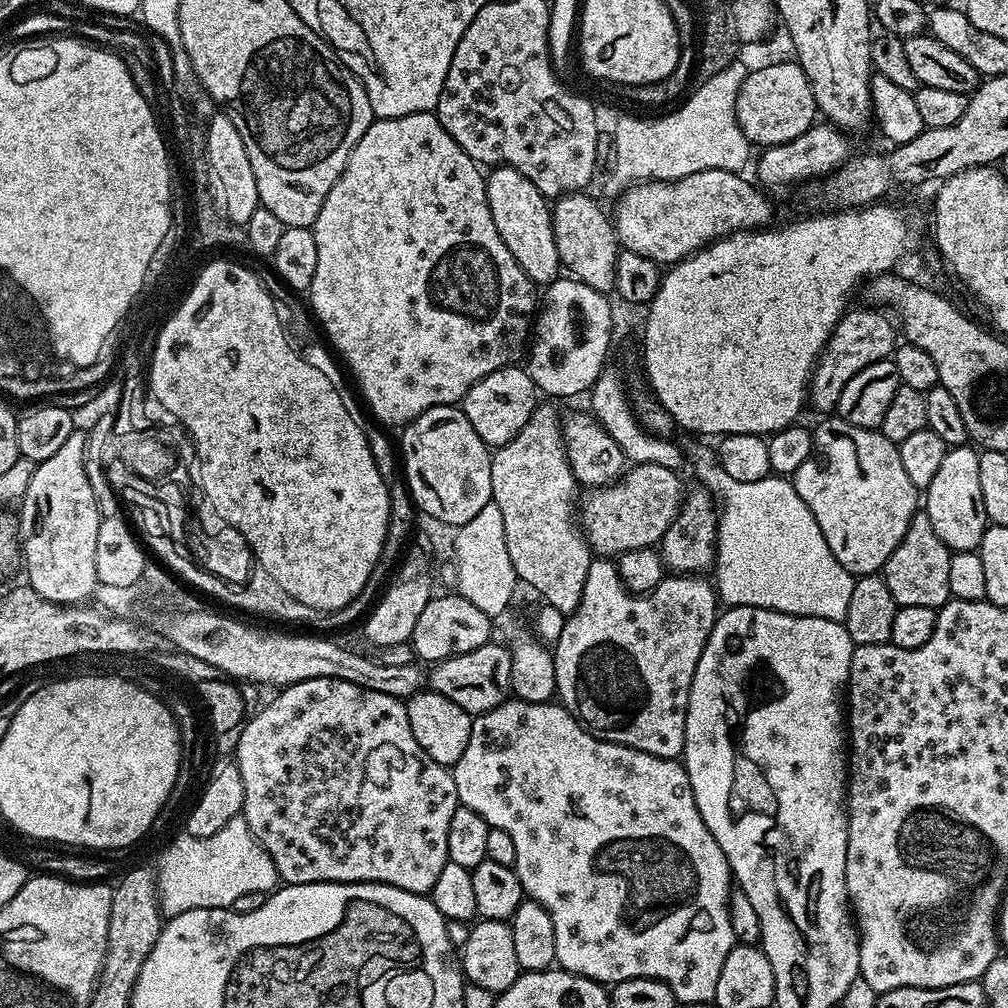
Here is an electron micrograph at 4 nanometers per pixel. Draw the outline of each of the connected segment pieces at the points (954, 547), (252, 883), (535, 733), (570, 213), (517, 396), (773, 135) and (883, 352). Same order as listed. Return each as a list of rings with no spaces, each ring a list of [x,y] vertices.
[[[949,447],[946,458],[942,458],[942,466],[922,496],[922,508],[934,526],[934,534],[938,534],[938,538],[942,538],[944,545],[952,552],[977,551],[990,527],[986,506],[982,503],[982,489],[978,487],[979,457],[980,452],[975,447]]]
[[[243,815],[230,818],[218,834],[210,834],[210,838],[194,838],[187,834],[181,834],[168,849],[160,856],[160,865],[155,865],[156,874],[156,899],[160,902],[160,911],[165,919],[172,919],[186,910],[198,910],[199,908],[231,908],[242,894],[268,894],[277,887],[278,877],[276,867],[266,854],[266,850],[254,838],[250,826]]]
[[[509,698],[494,710],[475,717],[470,730],[470,742],[462,750],[462,758],[451,769],[456,787],[456,799],[461,805],[478,814],[489,828],[506,830],[514,841],[516,876],[522,882],[527,899],[540,903],[550,914],[554,924],[555,963],[565,972],[573,972],[611,986],[626,978],[654,978],[666,982],[674,990],[677,1001],[684,1004],[709,1004],[716,998],[718,974],[722,974],[722,962],[726,954],[738,943],[728,913],[728,898],[734,891],[732,868],[728,865],[722,846],[710,834],[702,814],[698,814],[698,802],[694,802],[694,790],[690,786],[688,772],[679,759],[667,760],[630,746],[602,740],[589,732],[577,717],[556,702],[535,704]]]
[[[587,191],[570,192],[566,196],[559,197],[551,205],[552,229],[558,246],[558,254],[563,271],[573,280],[586,282],[594,290],[608,294],[615,289],[614,266],[618,262],[618,254],[622,251],[622,245],[616,238],[616,226],[611,215],[604,213],[604,208],[592,196],[587,196]]]
[[[513,366],[494,370],[494,374],[486,374],[486,378],[474,382],[463,398],[462,407],[466,418],[470,418],[470,426],[478,430],[478,438],[495,450],[510,442],[510,438],[530,422],[537,403],[538,389],[527,367]]]
[[[795,62],[749,72],[746,82],[742,82],[742,90],[738,90],[736,113],[749,145],[761,144],[759,147],[764,150],[789,144],[806,134],[806,130],[818,120],[814,90],[800,65]]]
[[[853,307],[844,313],[816,359],[816,369],[813,370],[810,381],[810,404],[824,412],[820,414],[828,414],[835,409],[838,398],[842,398],[842,390],[846,390],[846,382],[850,382],[850,378],[854,378],[858,370],[866,370],[866,366],[874,362],[889,359],[898,347],[897,321],[879,307],[867,307]]]

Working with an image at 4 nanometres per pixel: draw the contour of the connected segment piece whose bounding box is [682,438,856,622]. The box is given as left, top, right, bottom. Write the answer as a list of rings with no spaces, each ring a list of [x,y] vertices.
[[[688,438],[688,441],[683,441],[682,451],[690,468],[692,464],[697,478],[704,483],[701,485],[718,501],[714,565],[717,597],[730,608],[758,606],[791,616],[813,616],[842,622],[846,618],[846,609],[850,607],[850,593],[854,590],[856,580],[846,566],[842,566],[834,554],[830,554],[830,546],[826,546],[826,538],[822,538],[822,530],[818,530],[818,522],[814,522],[810,506],[798,498],[798,490],[791,479],[770,474],[758,482],[734,482],[734,478],[722,470],[715,451],[699,442],[704,443],[696,438]]]

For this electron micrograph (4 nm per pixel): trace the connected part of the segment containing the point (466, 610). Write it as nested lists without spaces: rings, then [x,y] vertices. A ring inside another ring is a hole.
[[[436,594],[430,602],[426,602],[426,610],[422,610],[418,617],[410,643],[421,661],[445,660],[451,656],[466,654],[470,650],[478,650],[478,646],[489,643],[493,639],[492,624],[493,617],[478,610],[474,603],[468,602],[463,596]]]

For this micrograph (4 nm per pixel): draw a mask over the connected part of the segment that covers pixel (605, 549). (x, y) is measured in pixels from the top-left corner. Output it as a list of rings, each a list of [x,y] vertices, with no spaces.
[[[638,464],[612,484],[585,491],[578,504],[578,520],[591,551],[600,558],[615,558],[626,550],[659,545],[670,522],[680,513],[686,495],[676,476],[679,475],[666,466]]]

